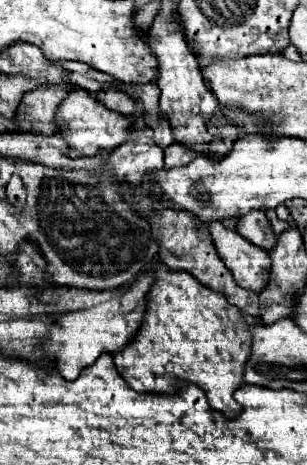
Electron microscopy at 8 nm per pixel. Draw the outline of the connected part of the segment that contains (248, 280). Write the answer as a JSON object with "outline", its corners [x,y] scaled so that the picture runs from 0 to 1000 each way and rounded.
{"outline":[[[694,475],[681,497],[713,553],[765,596],[772,613],[850,630],[863,596],[876,596],[876,544],[792,514],[772,497],[733,492],[720,475]]]}

